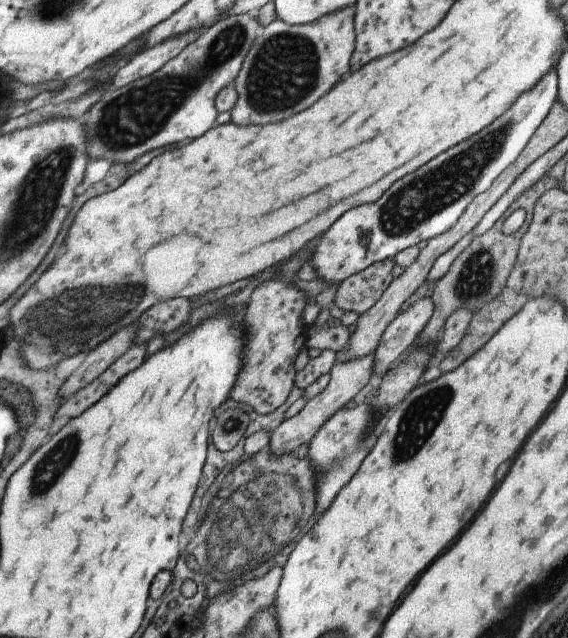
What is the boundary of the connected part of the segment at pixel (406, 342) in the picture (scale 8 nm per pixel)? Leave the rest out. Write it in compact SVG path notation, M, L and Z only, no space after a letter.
M424 297L394 318L374 349L373 374L384 376L414 346L434 309L433 300Z

